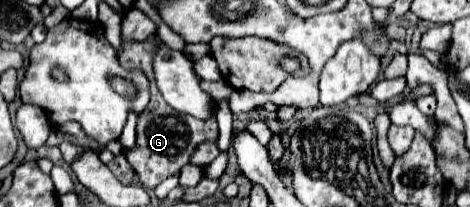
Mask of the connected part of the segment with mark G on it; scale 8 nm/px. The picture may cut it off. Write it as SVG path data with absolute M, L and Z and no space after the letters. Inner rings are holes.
M152 80L150 90L152 90L150 104L138 116L138 126L136 126L138 140L136 140L136 146L126 152L126 158L132 164L132 168L136 170L140 182L146 188L156 188L162 180L166 180L168 176L180 172L180 168L190 160L192 152L196 150L196 146L200 142L218 138L218 124L216 124L214 114L210 118L206 118L206 120L200 120L200 118L194 118L194 116L182 118L176 110L172 110L164 102L160 90L156 88L156 80ZM158 118L166 118L166 122L156 122Z

